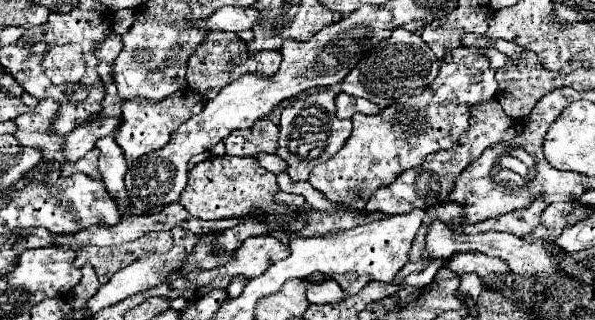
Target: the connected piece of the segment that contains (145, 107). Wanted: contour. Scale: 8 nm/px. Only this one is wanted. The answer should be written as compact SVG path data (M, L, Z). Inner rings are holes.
M179 90L177 94L169 94L169 98L163 98L161 102L149 102L147 98L133 98L123 102L123 124L115 132L115 140L121 146L125 160L135 160L151 150L163 148L171 134L187 122L191 116L199 114L203 110L203 96L195 94L191 90Z

